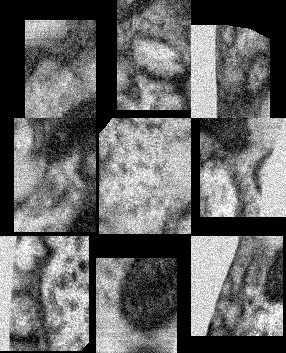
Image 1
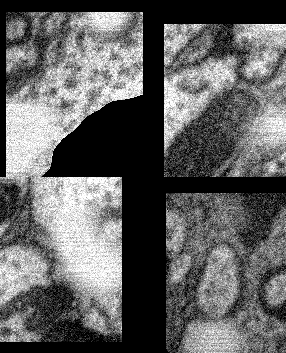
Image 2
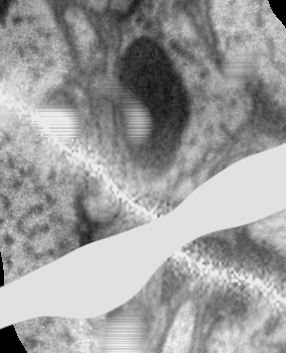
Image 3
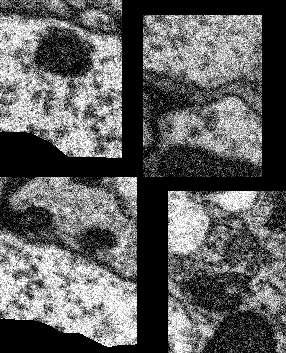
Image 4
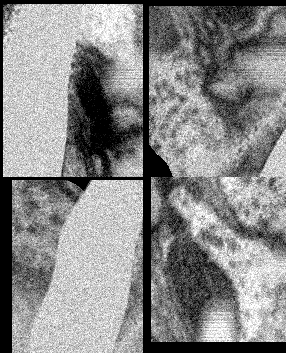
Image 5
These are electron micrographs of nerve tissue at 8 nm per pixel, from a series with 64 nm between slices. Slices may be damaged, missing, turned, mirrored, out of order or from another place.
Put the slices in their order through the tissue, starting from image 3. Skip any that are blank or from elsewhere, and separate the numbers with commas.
3, 5, 1, 2, 4

